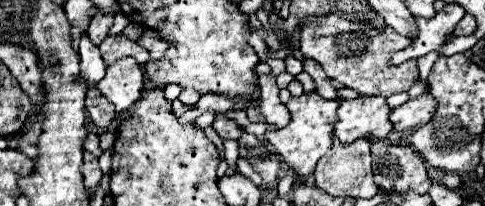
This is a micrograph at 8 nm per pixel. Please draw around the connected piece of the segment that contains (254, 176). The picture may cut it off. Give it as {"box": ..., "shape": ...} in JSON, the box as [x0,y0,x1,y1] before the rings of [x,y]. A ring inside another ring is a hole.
{"box":[237,158,261,184],"shape":[[[237,158],[237,170],[241,172],[241,174],[245,174],[247,178],[251,178],[253,182],[257,182],[257,184],[261,184],[261,176],[251,168],[251,164],[247,162],[247,158]]]}

